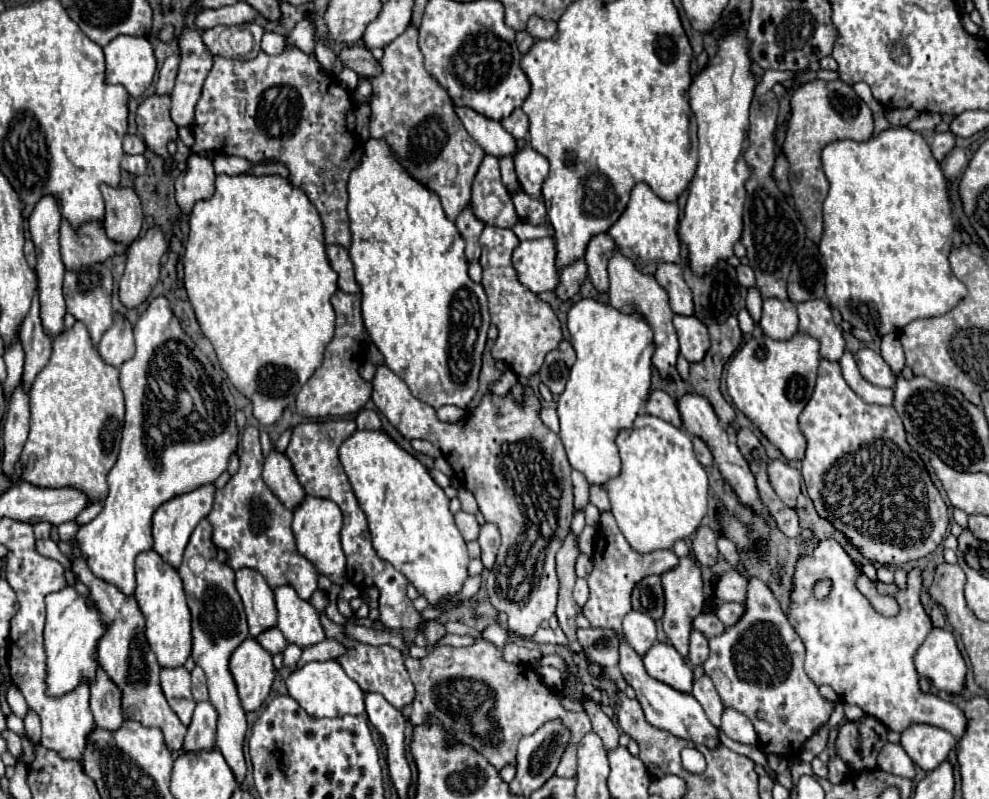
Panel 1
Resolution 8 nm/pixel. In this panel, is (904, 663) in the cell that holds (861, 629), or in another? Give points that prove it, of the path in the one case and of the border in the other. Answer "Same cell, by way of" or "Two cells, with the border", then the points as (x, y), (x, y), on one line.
Same cell, by way of (885, 643)

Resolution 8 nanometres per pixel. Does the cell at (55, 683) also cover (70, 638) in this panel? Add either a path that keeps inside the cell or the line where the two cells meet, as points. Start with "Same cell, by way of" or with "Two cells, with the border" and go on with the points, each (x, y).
Same cell, by way of (64, 661)

